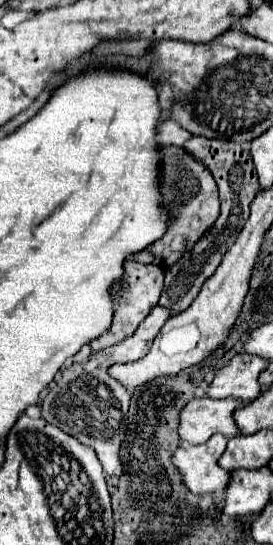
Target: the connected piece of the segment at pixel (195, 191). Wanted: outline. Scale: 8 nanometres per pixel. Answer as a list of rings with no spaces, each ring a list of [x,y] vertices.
[[[162,146],[162,194],[164,194],[164,206],[176,214],[176,218],[170,222],[170,228],[162,240],[158,240],[154,246],[134,254],[136,262],[142,264],[156,264],[160,268],[170,268],[174,262],[178,262],[186,252],[194,248],[194,244],[204,236],[204,232],[216,222],[220,216],[220,202],[218,202],[218,186],[204,168],[204,164],[198,164],[184,148],[178,146]]]

